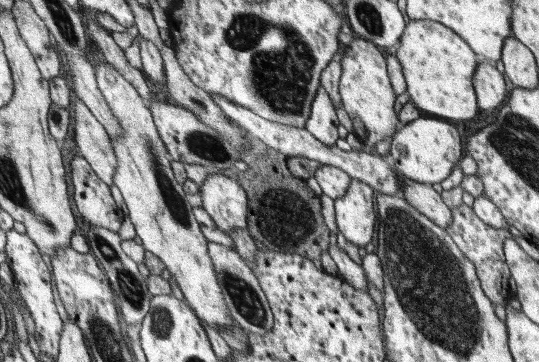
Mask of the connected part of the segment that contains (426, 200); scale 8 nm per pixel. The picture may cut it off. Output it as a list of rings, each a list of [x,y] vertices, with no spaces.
[[[404,177],[403,197],[408,200],[421,214],[436,221],[441,228],[453,224],[452,208],[444,201],[442,193],[437,192],[432,185],[419,184],[415,180]]]

